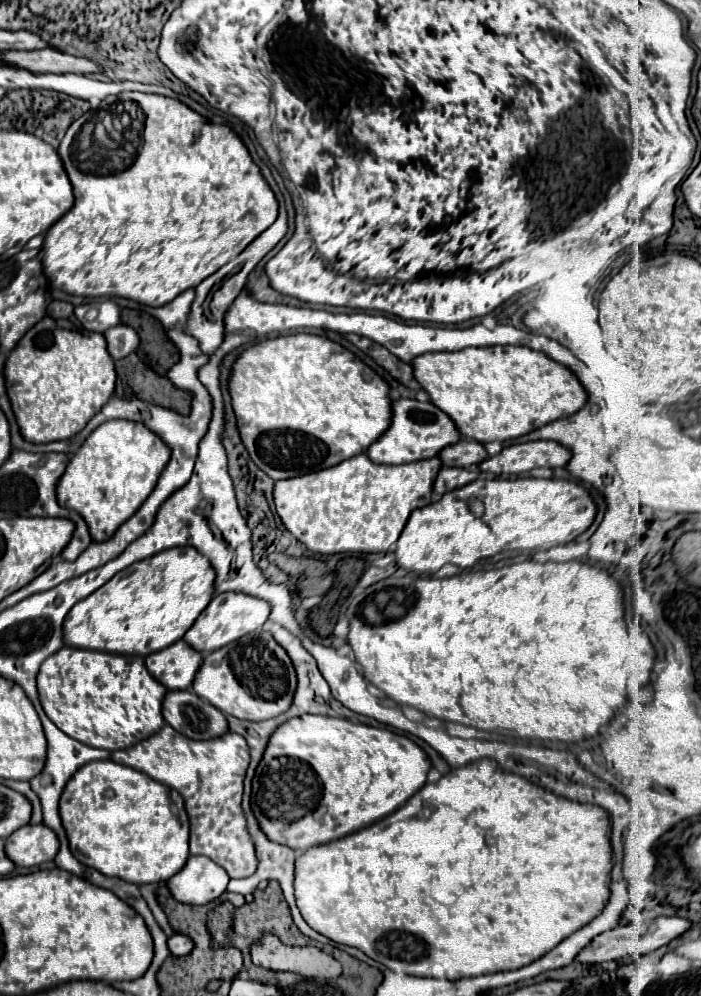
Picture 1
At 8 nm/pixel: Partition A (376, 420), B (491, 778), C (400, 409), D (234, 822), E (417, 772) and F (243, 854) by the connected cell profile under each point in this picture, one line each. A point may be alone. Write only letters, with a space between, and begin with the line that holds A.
A
B
C
D F
E

